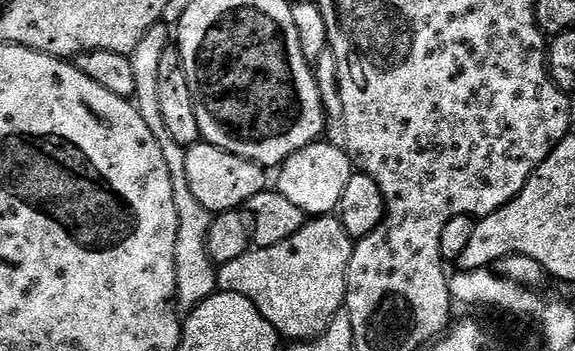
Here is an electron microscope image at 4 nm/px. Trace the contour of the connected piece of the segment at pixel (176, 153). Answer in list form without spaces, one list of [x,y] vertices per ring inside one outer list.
[[[164,22],[154,25],[143,36],[141,43],[128,57],[132,64],[136,111],[146,120],[146,128],[154,132],[154,140],[162,148],[162,156],[166,156],[166,168],[170,168],[170,184],[174,184],[174,208],[178,208],[178,244],[174,244],[174,268],[176,269],[176,304],[181,311],[191,312],[195,306],[202,304],[210,295],[217,293],[217,263],[212,261],[206,248],[206,236],[210,232],[210,224],[214,215],[202,204],[198,204],[198,196],[190,188],[190,180],[186,180],[185,147],[174,144],[166,123],[162,121],[162,112],[158,105],[158,71],[159,61],[166,48],[172,44],[171,27]]]

